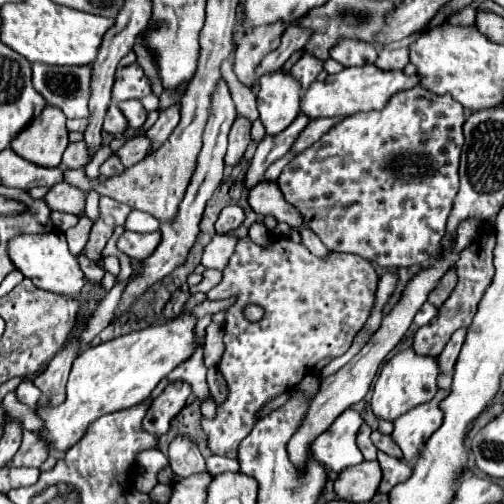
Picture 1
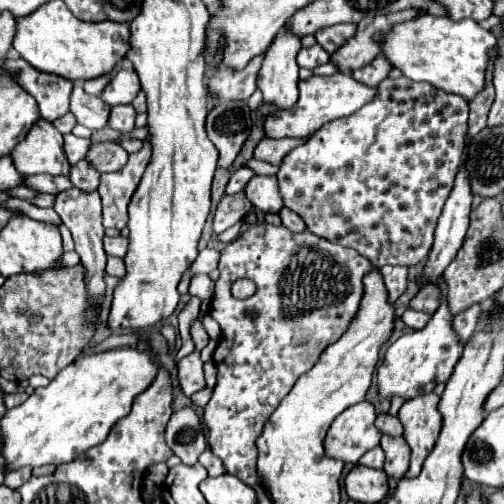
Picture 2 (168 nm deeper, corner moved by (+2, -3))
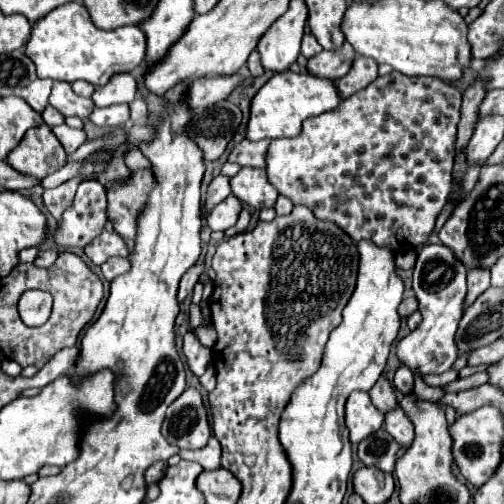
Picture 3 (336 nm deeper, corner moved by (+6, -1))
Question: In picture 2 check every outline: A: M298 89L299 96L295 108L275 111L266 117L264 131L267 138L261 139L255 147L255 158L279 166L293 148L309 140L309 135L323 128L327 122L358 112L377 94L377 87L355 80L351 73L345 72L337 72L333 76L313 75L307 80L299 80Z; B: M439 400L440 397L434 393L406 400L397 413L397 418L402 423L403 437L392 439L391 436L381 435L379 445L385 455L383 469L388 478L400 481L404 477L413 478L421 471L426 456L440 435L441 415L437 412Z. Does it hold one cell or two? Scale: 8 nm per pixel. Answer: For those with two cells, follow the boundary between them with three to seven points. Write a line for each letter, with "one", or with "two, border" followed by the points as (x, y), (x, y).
A: two, border (308, 136), (287, 136), (267, 137)
B: two, border (403, 437), (408, 447), (407, 476)

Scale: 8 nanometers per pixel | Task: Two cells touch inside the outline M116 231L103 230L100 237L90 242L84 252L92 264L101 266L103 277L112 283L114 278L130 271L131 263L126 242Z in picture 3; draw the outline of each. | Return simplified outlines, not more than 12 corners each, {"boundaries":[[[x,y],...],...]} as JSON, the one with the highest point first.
{"boundaries":[[[103,230],[84,252],[101,266],[131,251],[116,231]],[[112,257],[101,265],[112,283],[131,268],[129,257]]]}

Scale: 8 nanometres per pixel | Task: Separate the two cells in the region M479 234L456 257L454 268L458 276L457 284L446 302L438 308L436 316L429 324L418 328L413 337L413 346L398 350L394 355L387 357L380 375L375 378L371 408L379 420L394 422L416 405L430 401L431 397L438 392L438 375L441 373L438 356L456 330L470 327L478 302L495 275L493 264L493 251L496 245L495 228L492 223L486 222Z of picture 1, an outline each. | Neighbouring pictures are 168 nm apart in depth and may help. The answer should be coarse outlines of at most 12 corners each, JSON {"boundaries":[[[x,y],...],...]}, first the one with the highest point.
{"boundaries":[[[486,222],[456,257],[458,281],[429,324],[418,353],[439,356],[470,327],[495,275],[495,228]],[[438,356],[387,357],[371,408],[394,422],[438,392]]]}

